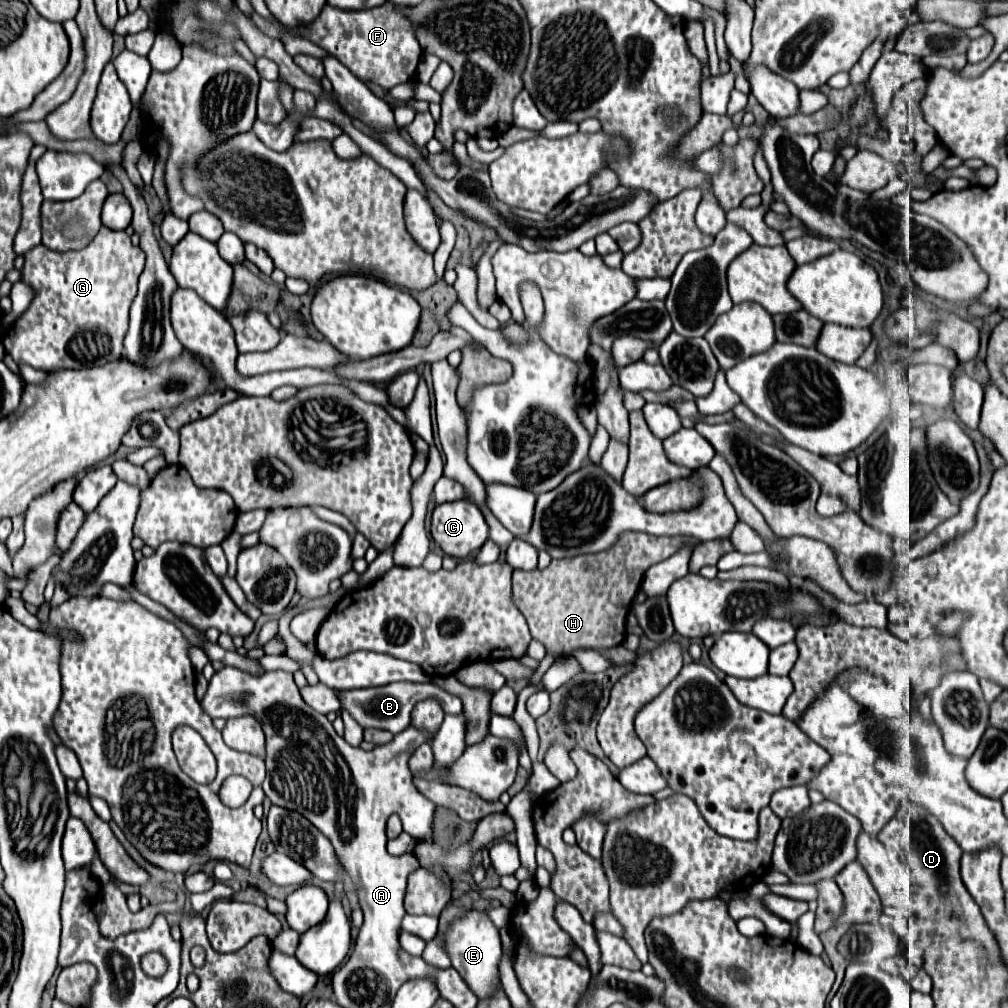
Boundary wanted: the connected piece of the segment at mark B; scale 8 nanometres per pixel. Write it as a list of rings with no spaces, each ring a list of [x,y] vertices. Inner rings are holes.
[[[394,682],[394,684],[386,684],[386,686],[378,686],[378,688],[364,688],[364,690],[340,692],[342,708],[346,708],[352,714],[352,718],[362,728],[380,728],[380,730],[386,730],[386,732],[392,732],[392,734],[400,734],[402,730],[406,730],[406,726],[410,724],[410,712],[412,712],[414,702],[426,700],[426,698],[438,700],[446,714],[460,714],[462,712],[460,698],[452,696],[450,692],[446,692],[444,688],[440,688],[434,682],[426,682],[426,684]]]

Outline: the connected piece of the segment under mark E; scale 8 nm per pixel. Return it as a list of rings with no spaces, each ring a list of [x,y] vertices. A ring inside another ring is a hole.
[[[478,910],[468,912],[452,926],[446,938],[448,938],[448,954],[452,958],[452,966],[458,970],[458,974],[464,978],[464,982],[480,1000],[490,1000],[498,992],[502,992],[500,970],[498,970],[502,958],[502,944],[500,944],[498,930],[486,918],[486,914]]]

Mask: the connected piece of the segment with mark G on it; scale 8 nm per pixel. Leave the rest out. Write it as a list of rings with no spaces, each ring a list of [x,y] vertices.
[[[100,228],[94,240],[82,250],[56,252],[46,246],[36,246],[24,254],[24,276],[22,280],[36,290],[36,298],[30,308],[14,322],[14,326],[4,334],[2,342],[6,352],[14,358],[16,364],[28,364],[36,370],[52,372],[62,368],[92,368],[104,366],[112,360],[122,358],[122,340],[128,330],[128,312],[136,298],[138,276],[144,270],[144,252],[140,246],[130,242],[130,236],[120,230]]]

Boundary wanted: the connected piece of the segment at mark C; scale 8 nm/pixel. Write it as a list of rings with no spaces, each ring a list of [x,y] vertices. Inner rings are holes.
[[[468,500],[438,504],[432,514],[430,534],[454,558],[466,558],[488,540],[488,524],[480,508]]]

